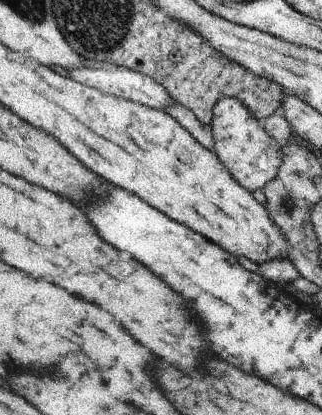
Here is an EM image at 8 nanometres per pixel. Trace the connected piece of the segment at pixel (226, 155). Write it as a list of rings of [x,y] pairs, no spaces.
[[[238,98],[219,99],[213,107],[211,125],[214,153],[242,187],[253,193],[276,177],[282,163],[284,144],[268,135],[263,123],[252,117],[249,109]]]

